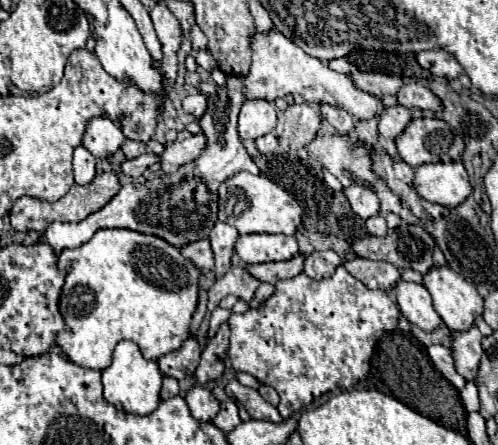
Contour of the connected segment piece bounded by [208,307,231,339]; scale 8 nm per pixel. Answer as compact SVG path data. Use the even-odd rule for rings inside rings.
M217 307L212 313L209 320L208 338L212 339L220 324L228 321L231 315L231 310Z

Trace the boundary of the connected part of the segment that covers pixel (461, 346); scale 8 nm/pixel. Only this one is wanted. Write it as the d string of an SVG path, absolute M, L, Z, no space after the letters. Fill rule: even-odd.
M476 326L464 332L454 332L452 336L452 358L458 374L466 378L466 382L474 382L478 378L480 358L482 358L482 334Z

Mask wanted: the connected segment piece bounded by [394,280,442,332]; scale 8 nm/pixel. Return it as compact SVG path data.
M398 280L394 290L402 316L426 332L438 328L442 320L436 316L436 310L432 308L432 296L428 296L428 290L422 284Z

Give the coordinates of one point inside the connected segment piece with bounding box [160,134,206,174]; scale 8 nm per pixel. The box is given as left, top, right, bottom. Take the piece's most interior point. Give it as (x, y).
(179, 153)

